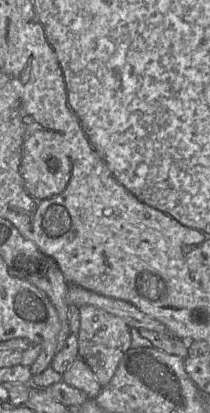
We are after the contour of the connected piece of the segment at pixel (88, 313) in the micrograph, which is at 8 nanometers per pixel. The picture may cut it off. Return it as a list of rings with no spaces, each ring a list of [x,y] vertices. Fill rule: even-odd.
[[[92,305],[79,307],[80,328],[78,333],[79,357],[91,368],[101,387],[109,384],[120,360],[131,348],[131,333],[127,323],[100,308]]]

